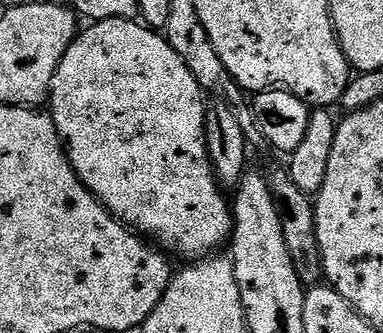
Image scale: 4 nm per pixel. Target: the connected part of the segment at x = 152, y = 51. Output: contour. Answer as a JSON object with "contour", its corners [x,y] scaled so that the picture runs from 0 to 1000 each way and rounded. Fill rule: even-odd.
{"contour":[[[305,51],[303,57],[272,57],[225,78],[196,111],[167,177],[146,201],[146,225],[131,252],[131,285],[125,294],[125,336],[141,363],[141,387],[172,450],[172,474],[183,483],[185,502],[198,526],[219,550],[230,574],[256,601],[277,631],[305,652],[321,676],[337,682],[347,697],[410,730],[436,763],[465,772],[496,772],[486,778],[535,778],[567,763],[569,748],[593,733],[611,685],[611,646],[603,607],[585,583],[582,559],[572,556],[569,535],[559,529],[559,505],[548,495],[548,468],[538,450],[538,318],[540,306],[527,303],[533,270],[512,249],[501,213],[449,153],[449,141],[433,126],[420,96],[405,93],[379,72],[337,51]]]}

